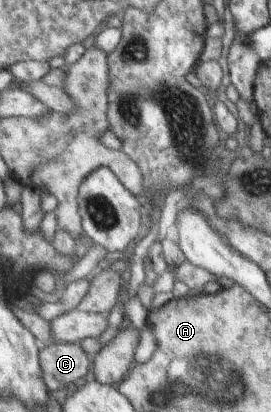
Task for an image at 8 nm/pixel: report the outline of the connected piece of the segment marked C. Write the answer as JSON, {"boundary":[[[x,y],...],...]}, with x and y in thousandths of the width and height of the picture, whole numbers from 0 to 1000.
{"boundary":[[[203,830],[148,857],[159,920],[196,959],[232,961],[306,927],[343,893],[339,864],[292,830]]]}

